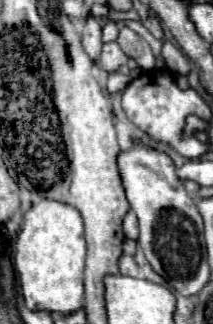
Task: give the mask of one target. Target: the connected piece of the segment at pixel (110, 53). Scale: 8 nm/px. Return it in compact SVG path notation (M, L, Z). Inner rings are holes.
M116 42L104 44L100 56L96 58L96 64L98 64L102 70L106 70L108 74L118 72L118 68L120 68L122 64L126 64L126 62L128 62L128 58L126 58L126 54L120 50L120 46L118 46Z

